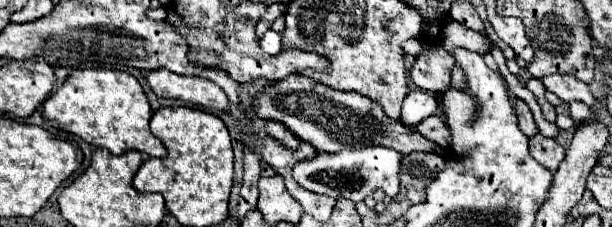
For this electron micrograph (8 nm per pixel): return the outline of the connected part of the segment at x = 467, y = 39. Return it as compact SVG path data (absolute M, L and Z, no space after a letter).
M448 20L446 26L444 26L444 44L442 44L442 48L452 52L452 48L460 48L460 46L468 48L468 50L482 52L482 54L486 54L490 50L490 44L482 34L466 28L464 24L460 24L456 20Z

